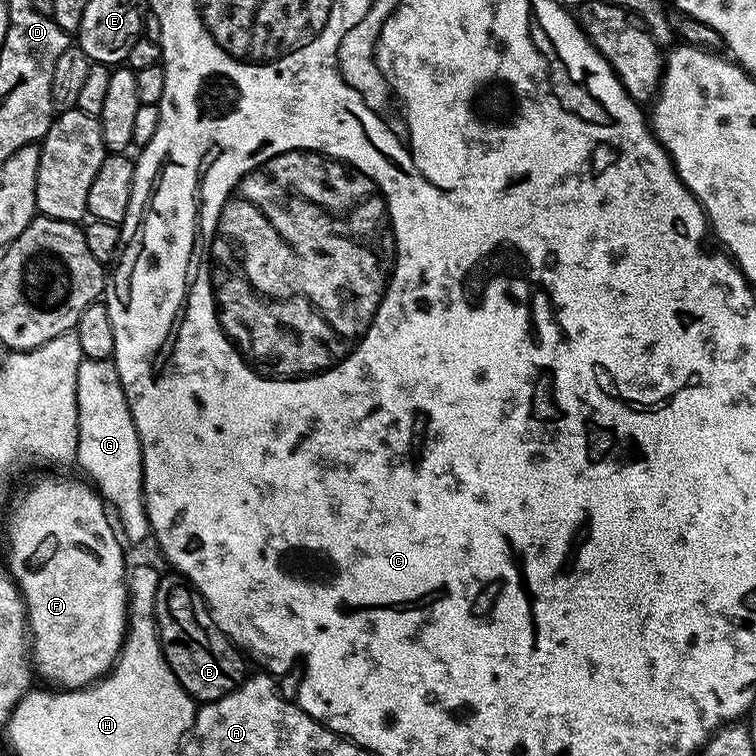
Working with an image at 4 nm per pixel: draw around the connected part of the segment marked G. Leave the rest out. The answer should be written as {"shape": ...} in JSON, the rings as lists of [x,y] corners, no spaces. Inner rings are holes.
{"shape":[[[110,359],[110,360],[83,360],[82,363],[80,363],[80,365],[78,366],[78,390],[76,391],[76,405],[78,406],[78,450],[76,451],[76,459],[75,459],[75,463],[77,465],[80,464],[80,468],[82,471],[85,472],[87,477],[87,479],[90,481],[91,485],[93,488],[96,489],[97,493],[99,493],[99,495],[101,497],[103,497],[103,499],[105,501],[107,501],[107,503],[110,505],[111,508],[111,504],[112,503],[112,508],[111,511],[114,513],[115,516],[115,512],[116,511],[116,516],[118,519],[120,519],[120,524],[122,527],[124,527],[124,536],[123,539],[125,541],[127,541],[126,539],[129,540],[130,543],[132,544],[140,544],[143,542],[144,539],[149,539],[150,536],[150,529],[148,526],[148,515],[146,514],[146,510],[144,509],[144,467],[142,466],[142,450],[140,449],[140,439],[138,438],[138,430],[136,429],[136,427],[134,426],[134,418],[132,417],[132,415],[130,414],[130,406],[128,405],[128,399],[126,398],[126,394],[124,393],[124,391],[122,390],[122,382],[120,381],[120,375],[118,374],[118,370],[116,369],[116,362],[115,359]]]}

